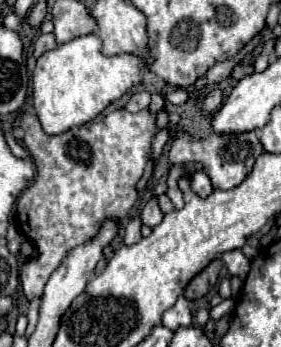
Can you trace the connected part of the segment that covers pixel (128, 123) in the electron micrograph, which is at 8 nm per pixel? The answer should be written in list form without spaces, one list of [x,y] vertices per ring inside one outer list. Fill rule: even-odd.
[[[119,109],[119,111],[109,113],[101,121],[91,121],[81,127],[73,127],[61,135],[47,135],[41,129],[41,123],[35,113],[25,113],[21,117],[21,127],[25,131],[23,145],[33,157],[33,163],[37,169],[33,183],[21,193],[19,203],[17,203],[17,215],[25,223],[21,225],[21,231],[35,243],[39,251],[37,259],[27,261],[21,269],[23,293],[31,301],[33,297],[43,295],[43,287],[47,279],[63,263],[69,251],[91,241],[107,219],[125,219],[129,215],[131,207],[139,199],[135,185],[143,175],[147,153],[151,149],[151,141],[157,133],[157,127],[155,127],[155,115],[149,113],[147,109],[139,113],[129,113],[127,109]]]

